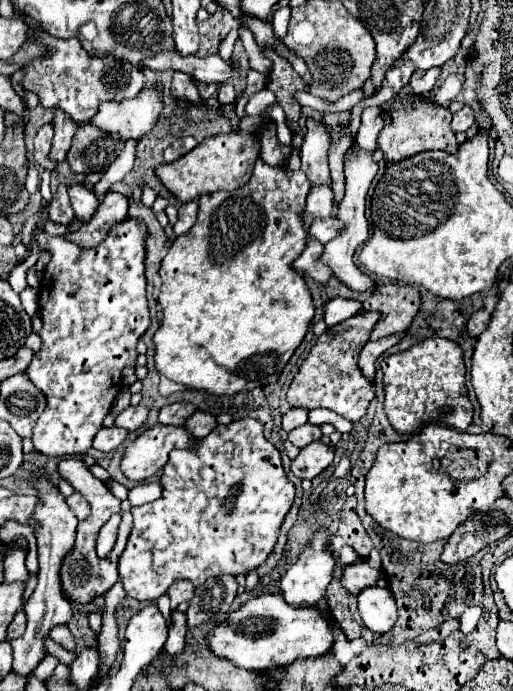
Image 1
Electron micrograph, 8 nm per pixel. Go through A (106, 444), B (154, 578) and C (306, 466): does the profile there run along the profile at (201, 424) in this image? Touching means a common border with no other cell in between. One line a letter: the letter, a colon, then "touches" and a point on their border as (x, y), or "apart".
A: apart
B: touches (207, 434)
C: apart

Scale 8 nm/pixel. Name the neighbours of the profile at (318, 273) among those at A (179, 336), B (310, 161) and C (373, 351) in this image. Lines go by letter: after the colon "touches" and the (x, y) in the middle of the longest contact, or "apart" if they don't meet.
A: touches (296, 258)
B: apart
C: apart

